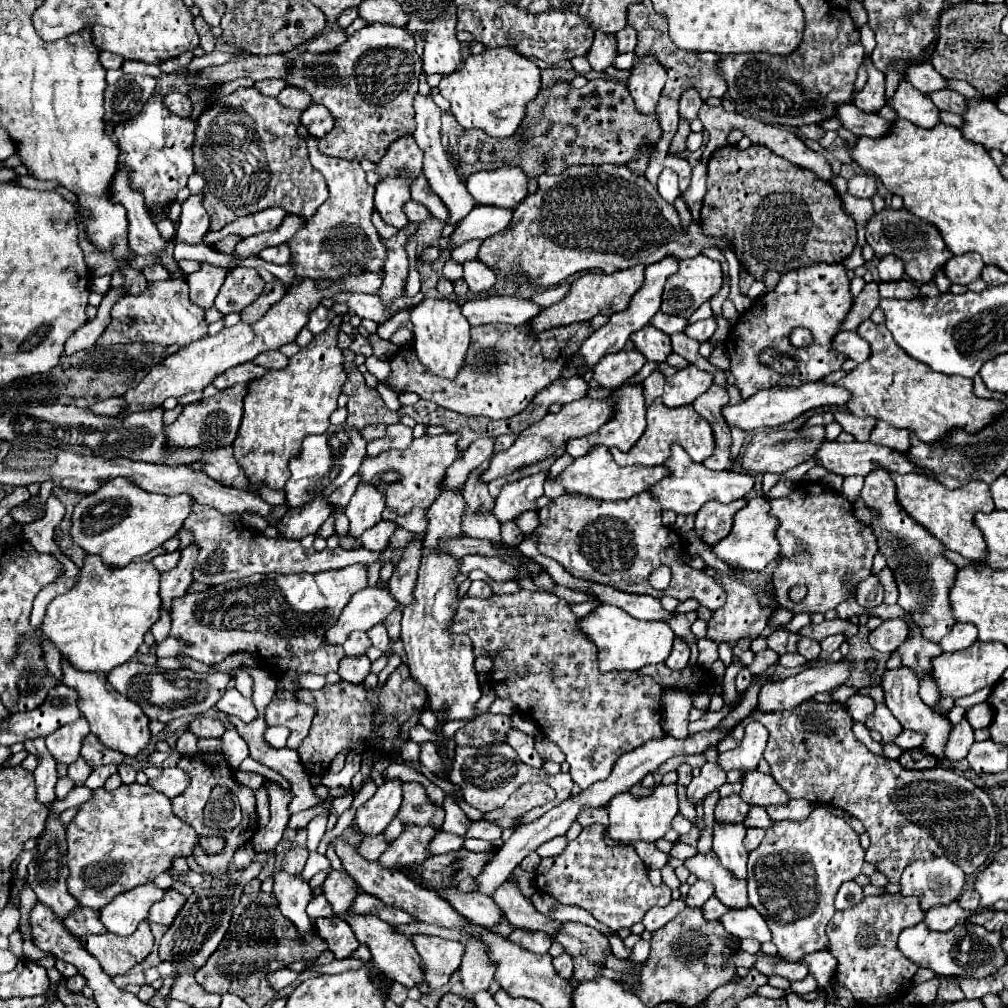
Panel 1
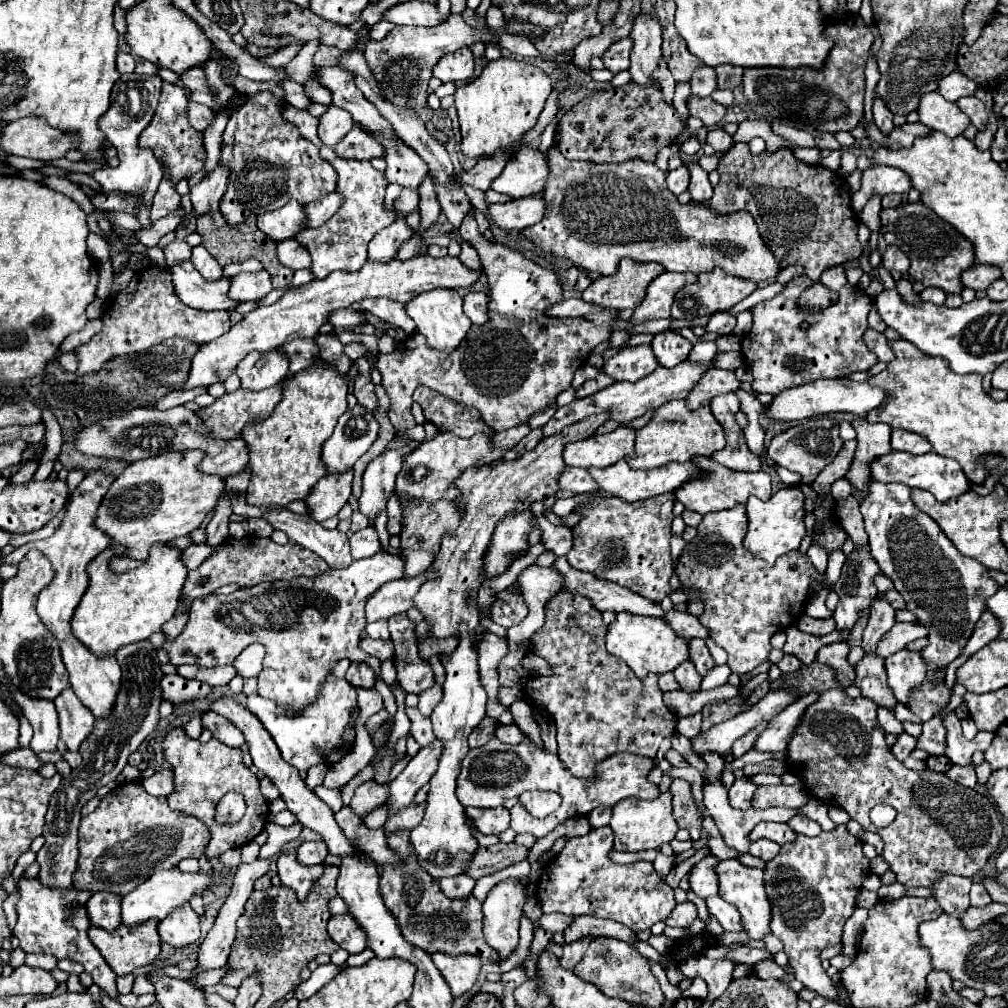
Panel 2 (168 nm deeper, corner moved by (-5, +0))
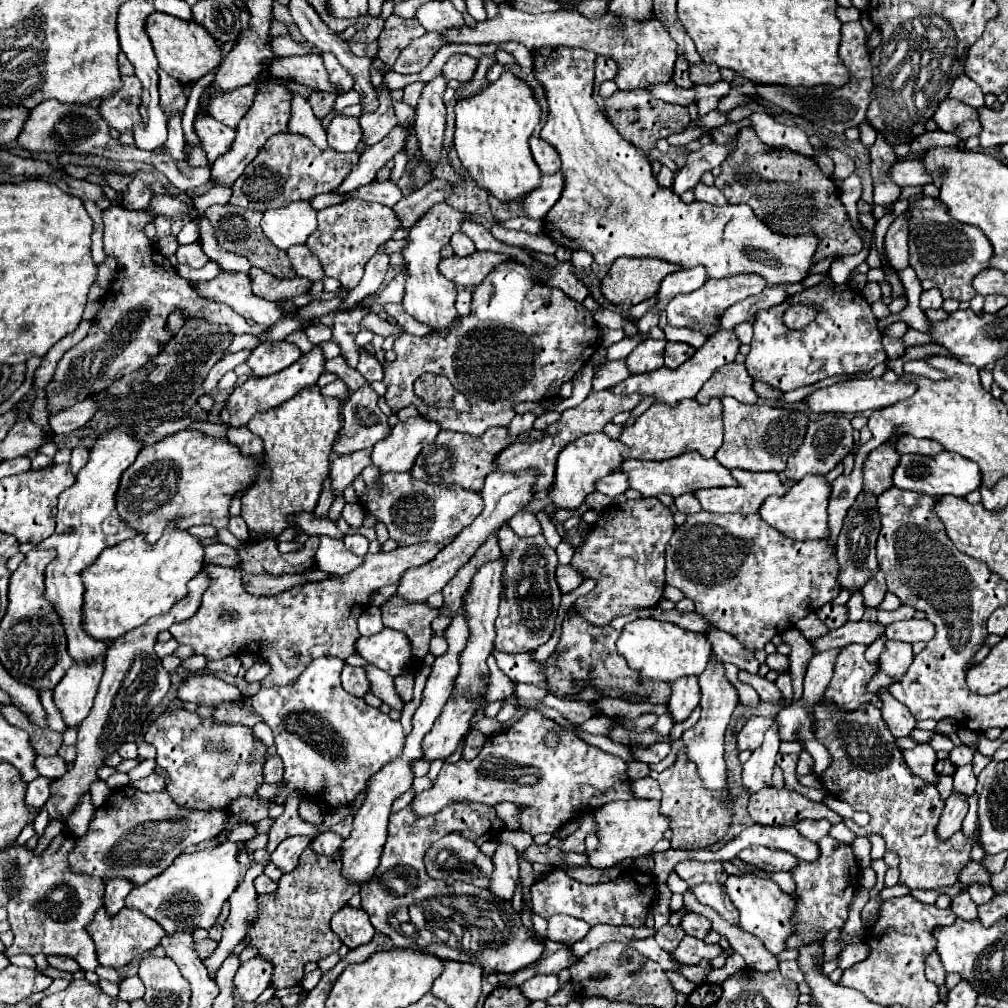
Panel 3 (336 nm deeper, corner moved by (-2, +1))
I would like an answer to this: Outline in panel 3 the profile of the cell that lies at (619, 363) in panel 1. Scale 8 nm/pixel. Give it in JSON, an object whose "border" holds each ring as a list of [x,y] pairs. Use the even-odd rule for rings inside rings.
{"border":[[[644,340],[628,356],[626,366],[630,374],[640,374],[640,368],[660,368],[664,366],[664,344],[666,340]]]}

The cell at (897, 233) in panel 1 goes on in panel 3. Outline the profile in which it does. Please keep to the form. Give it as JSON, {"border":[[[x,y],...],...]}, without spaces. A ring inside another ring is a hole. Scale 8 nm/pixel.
{"border":[[[922,196],[916,204],[908,208],[908,246],[910,246],[910,266],[916,270],[922,288],[940,288],[944,298],[954,298],[958,302],[972,300],[976,290],[972,288],[972,278],[988,268],[992,256],[992,246],[988,238],[976,226],[956,222],[948,216],[946,206],[930,196]]]}

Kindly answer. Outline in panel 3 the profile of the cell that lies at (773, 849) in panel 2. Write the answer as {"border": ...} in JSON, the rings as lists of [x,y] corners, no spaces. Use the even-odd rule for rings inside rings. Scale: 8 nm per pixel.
{"border":[[[752,846],[746,848],[744,852],[738,854],[740,860],[754,864],[758,868],[764,870],[790,870],[796,866],[796,856],[788,854],[788,852],[780,852],[780,850],[772,850],[772,848],[764,848],[764,846]]]}

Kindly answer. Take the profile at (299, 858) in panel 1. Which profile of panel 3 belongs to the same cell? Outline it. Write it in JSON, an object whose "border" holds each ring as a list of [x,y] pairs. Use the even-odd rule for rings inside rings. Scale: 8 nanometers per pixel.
{"border":[[[322,832],[318,834],[316,838],[312,838],[310,846],[314,852],[320,852],[320,854],[334,854],[342,844],[342,836],[334,834],[334,832]]]}

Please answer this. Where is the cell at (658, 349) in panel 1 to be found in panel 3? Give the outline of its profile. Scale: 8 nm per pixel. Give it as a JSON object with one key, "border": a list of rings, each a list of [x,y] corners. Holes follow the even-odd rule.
{"border":[[[666,342],[664,350],[664,366],[666,368],[678,368],[688,360],[688,356],[694,354],[694,348],[690,344],[676,344],[676,342]]]}

